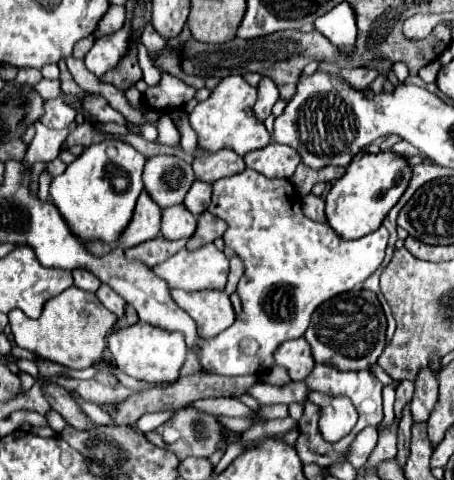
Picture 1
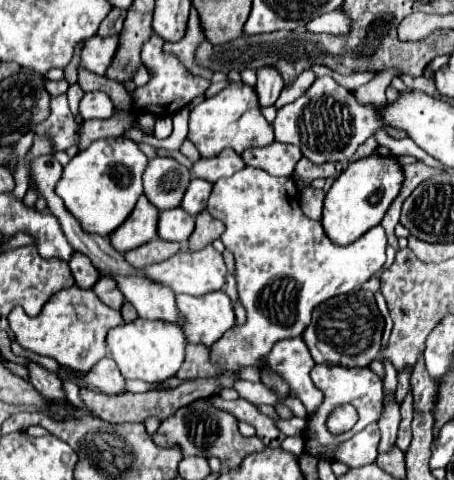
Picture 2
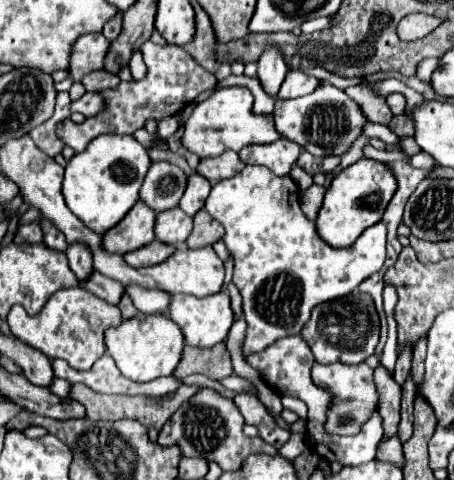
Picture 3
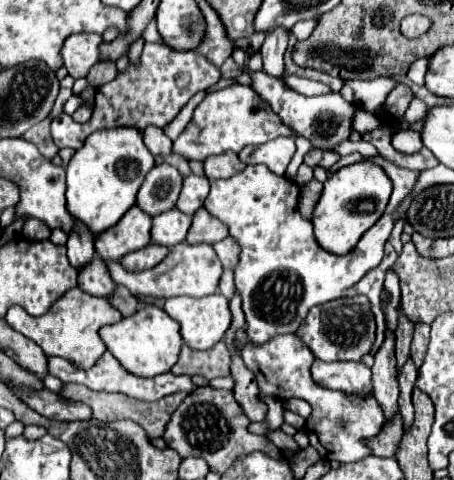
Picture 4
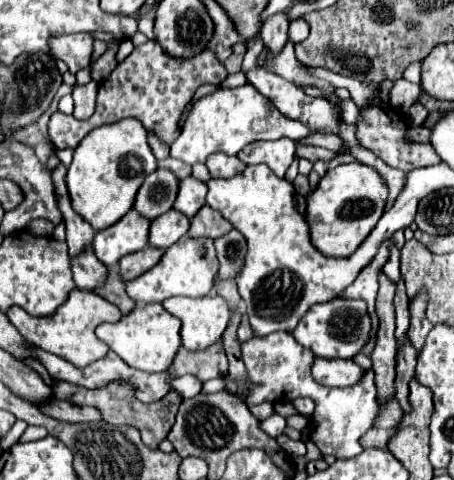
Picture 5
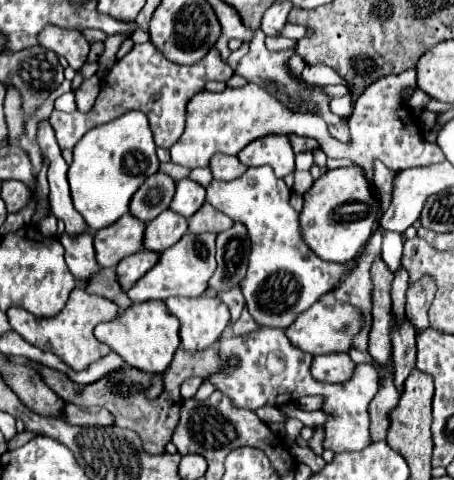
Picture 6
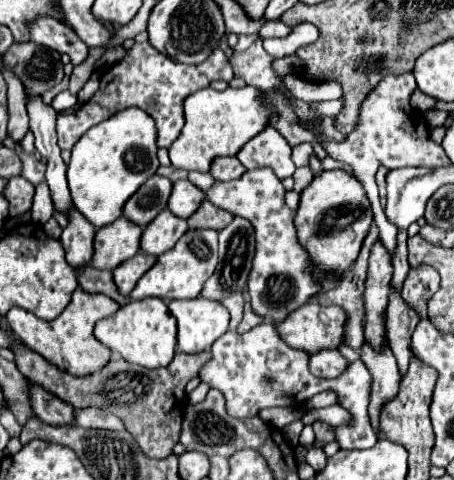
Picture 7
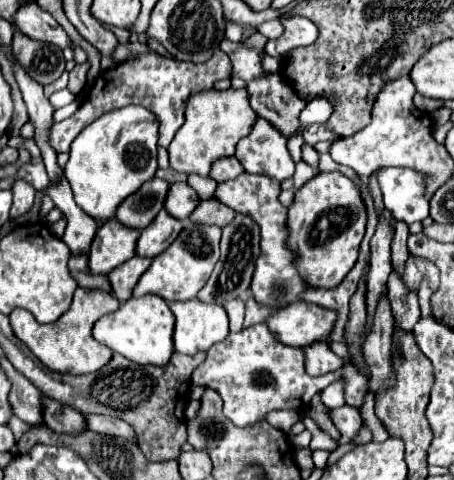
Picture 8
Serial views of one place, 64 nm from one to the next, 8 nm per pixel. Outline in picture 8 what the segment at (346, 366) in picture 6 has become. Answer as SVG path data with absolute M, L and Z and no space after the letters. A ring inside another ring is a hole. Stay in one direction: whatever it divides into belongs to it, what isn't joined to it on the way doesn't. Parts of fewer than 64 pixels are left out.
M318 342L312 346L304 348L306 354L306 372L310 376L322 376L326 372L334 372L338 368L342 368L344 360L340 356L336 356L328 344Z

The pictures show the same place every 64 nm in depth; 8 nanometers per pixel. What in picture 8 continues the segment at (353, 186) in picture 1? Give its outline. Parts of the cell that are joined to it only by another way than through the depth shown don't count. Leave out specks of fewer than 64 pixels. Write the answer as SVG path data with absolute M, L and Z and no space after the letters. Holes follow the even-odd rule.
M320 172L306 182L288 210L288 246L298 254L298 272L312 288L332 288L352 270L364 238L368 212L360 188L340 172Z

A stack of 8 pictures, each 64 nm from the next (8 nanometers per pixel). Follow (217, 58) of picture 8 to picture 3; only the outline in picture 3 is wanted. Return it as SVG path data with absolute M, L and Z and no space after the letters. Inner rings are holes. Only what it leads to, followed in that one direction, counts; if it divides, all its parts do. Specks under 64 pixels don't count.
M144 42L140 52L144 56L144 64L148 66L146 78L140 82L120 82L116 90L104 90L102 94L106 100L106 110L98 116L86 118L82 124L74 124L70 120L60 124L58 134L66 142L66 146L72 146L76 152L82 152L86 150L90 140L100 134L134 134L138 128L144 126L148 118L162 120L174 116L182 108L186 108L198 94L216 86L216 78L206 72L200 64L196 64L182 48L170 44L160 46L154 42Z

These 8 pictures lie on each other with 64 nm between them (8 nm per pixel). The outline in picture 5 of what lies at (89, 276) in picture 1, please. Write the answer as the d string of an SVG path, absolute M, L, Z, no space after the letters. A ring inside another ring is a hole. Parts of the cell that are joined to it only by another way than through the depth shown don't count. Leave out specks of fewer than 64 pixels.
M60 164L54 172L52 172L52 180L58 192L58 206L60 212L64 216L66 222L66 242L68 242L68 254L70 256L80 256L80 252L84 252L84 248L88 248L92 244L94 238L94 228L88 226L88 222L84 218L80 218L72 206L70 206L70 198L68 198L68 190L66 190L66 168L64 164Z

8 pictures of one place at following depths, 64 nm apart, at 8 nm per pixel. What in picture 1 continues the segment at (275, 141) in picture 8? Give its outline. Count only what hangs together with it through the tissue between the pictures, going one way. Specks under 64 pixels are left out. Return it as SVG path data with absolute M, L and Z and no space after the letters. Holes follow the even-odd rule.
M270 142L266 148L248 152L244 156L248 168L268 176L268 178L290 178L300 164L300 156L296 150Z

